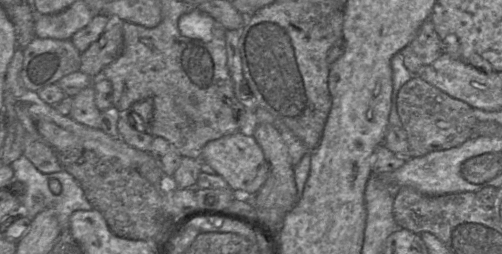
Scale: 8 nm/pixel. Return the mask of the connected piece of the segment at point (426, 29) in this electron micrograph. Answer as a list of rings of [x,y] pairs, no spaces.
[[[430,19],[420,27],[418,33],[402,50],[404,65],[416,74],[423,65],[434,62],[442,53],[442,43]]]

